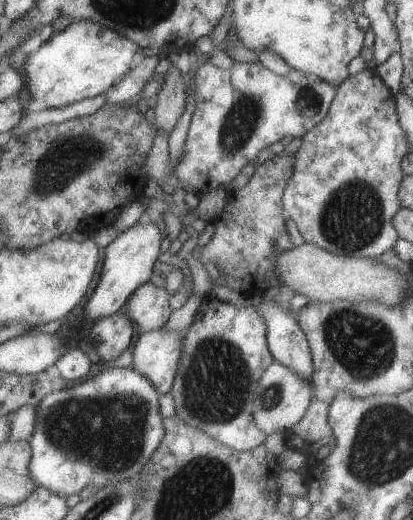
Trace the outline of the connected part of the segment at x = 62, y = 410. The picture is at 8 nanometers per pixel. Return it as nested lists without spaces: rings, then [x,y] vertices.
[[[131,366],[106,369],[80,384],[47,394],[36,407],[40,420],[29,440],[33,448],[30,472],[37,486],[67,497],[80,495],[90,486],[99,490],[138,478],[166,434],[160,395],[152,381]]]

